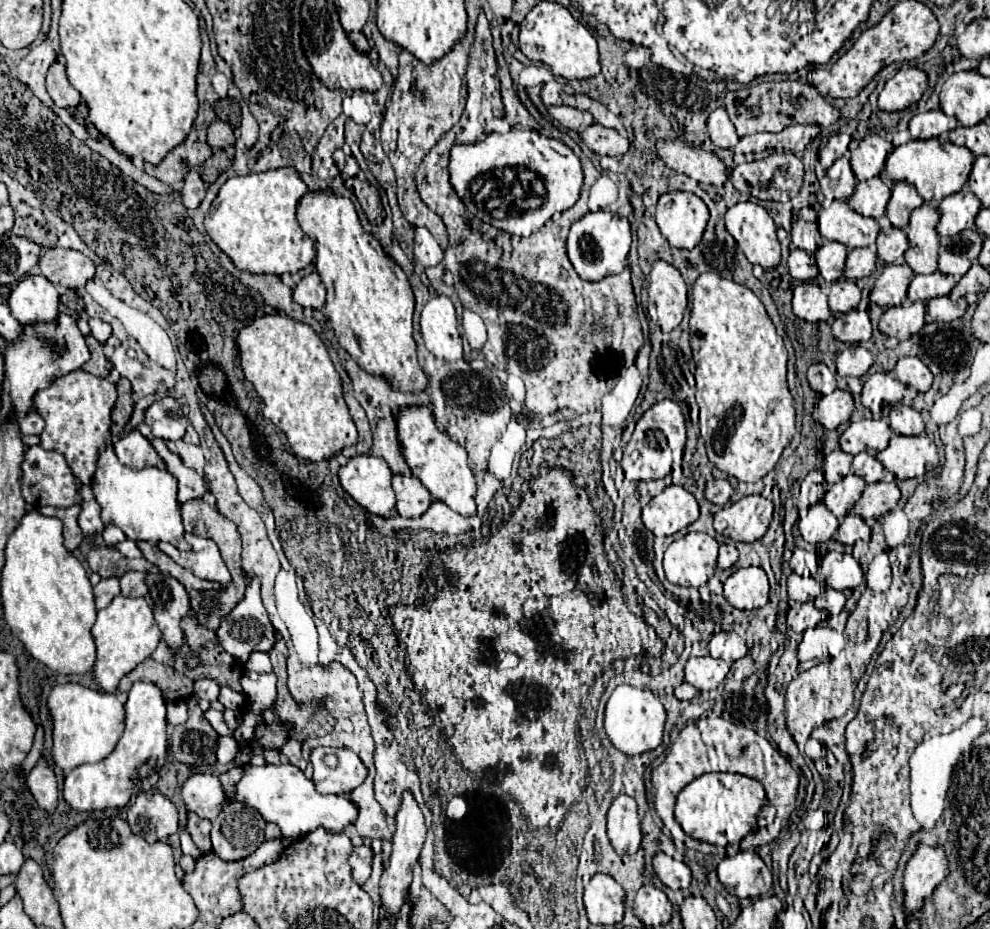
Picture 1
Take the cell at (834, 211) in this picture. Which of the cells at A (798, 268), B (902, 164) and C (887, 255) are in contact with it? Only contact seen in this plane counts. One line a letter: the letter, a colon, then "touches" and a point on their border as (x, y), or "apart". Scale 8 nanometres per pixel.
A: apart
B: apart
C: touches (878, 231)

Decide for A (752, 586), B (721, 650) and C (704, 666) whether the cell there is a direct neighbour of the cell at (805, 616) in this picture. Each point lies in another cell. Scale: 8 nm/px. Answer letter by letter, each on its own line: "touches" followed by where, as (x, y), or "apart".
A: apart
B: apart
C: apart

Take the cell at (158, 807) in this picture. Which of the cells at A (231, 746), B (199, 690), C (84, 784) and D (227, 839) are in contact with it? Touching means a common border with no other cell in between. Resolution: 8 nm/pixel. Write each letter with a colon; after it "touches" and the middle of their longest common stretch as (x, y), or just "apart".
A: apart
B: apart
C: touches (139, 792)
D: apart

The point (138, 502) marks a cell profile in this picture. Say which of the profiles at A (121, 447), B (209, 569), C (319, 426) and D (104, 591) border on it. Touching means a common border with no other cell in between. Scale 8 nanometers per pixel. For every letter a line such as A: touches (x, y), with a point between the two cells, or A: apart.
A: touches (126, 465)
B: touches (177, 547)
C: apart
D: apart

